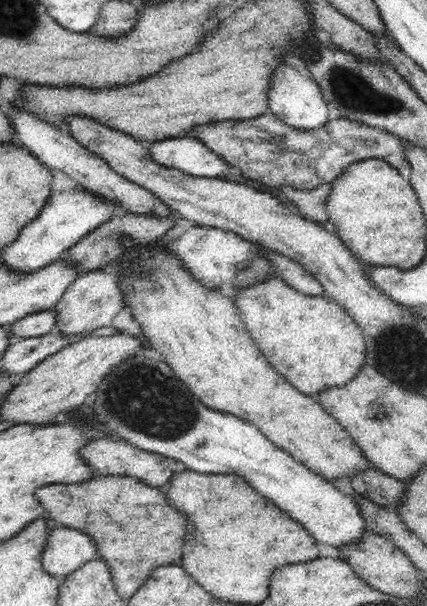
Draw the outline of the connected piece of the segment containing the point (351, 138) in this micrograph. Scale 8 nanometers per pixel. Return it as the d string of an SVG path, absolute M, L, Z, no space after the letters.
M266 113L251 119L196 126L193 132L196 132L198 142L223 158L229 166L236 166L244 178L258 180L276 190L282 186L312 190L333 183L350 164L366 158L380 158L400 172L409 165L401 147L401 142L406 140L348 118L329 120L317 130L296 130L280 122L275 114Z

